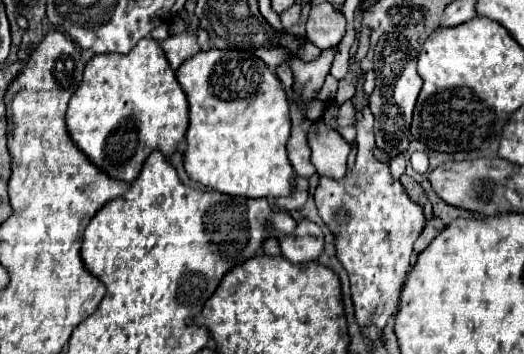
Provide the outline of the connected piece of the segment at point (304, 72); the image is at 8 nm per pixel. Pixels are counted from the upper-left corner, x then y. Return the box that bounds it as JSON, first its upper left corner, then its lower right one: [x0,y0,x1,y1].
[288,47,337,101]

